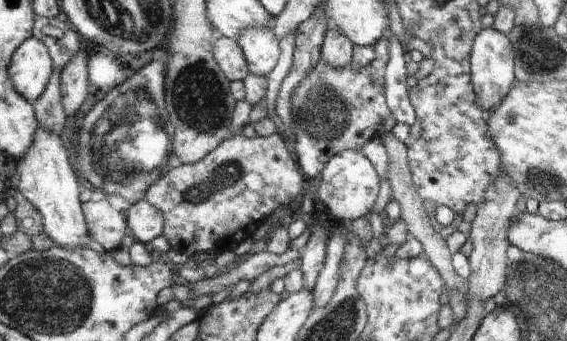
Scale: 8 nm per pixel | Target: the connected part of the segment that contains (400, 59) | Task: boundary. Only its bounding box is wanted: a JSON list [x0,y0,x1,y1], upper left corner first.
[383,41,416,126]

